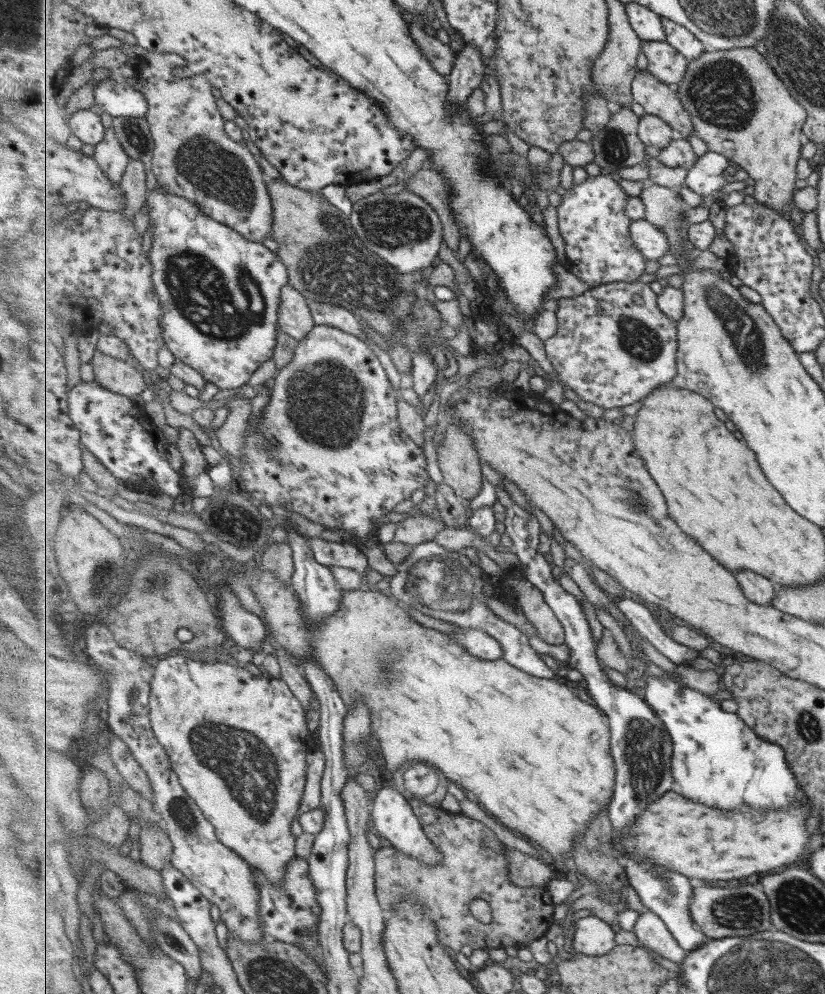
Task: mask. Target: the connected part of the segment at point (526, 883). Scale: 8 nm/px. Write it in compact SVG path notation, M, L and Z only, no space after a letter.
M507 849L506 860L511 864L511 880L520 887L531 891L534 886L547 886L559 870L548 862L533 858L531 854L523 854L519 850Z

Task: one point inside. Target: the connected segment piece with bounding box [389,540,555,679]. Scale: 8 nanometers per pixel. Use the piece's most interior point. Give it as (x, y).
(442, 584)

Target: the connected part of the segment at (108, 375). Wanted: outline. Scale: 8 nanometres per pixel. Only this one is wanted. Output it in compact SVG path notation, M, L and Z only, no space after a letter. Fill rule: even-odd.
M97 352L91 360L95 368L95 381L104 389L122 396L137 396L147 389L143 374L135 368L136 361L117 359Z

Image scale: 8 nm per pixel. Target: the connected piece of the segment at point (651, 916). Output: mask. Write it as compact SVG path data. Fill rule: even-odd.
M653 911L639 913L632 930L639 943L667 960L680 964L688 954L671 934L666 922Z

